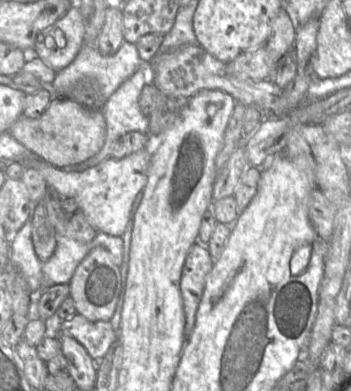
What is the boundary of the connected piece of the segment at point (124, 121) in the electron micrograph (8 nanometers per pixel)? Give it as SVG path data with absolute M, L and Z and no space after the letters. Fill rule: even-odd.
M144 63L134 74L127 78L111 96L105 101L99 109L106 121L106 137L103 147L94 156L86 161L73 165L61 167L63 170L71 170L76 168L88 167L99 163L101 160L111 157L112 147L115 142L125 133L130 131L139 131L142 133L149 133L149 119L145 116L139 107L138 99L143 87L151 82L151 63Z

